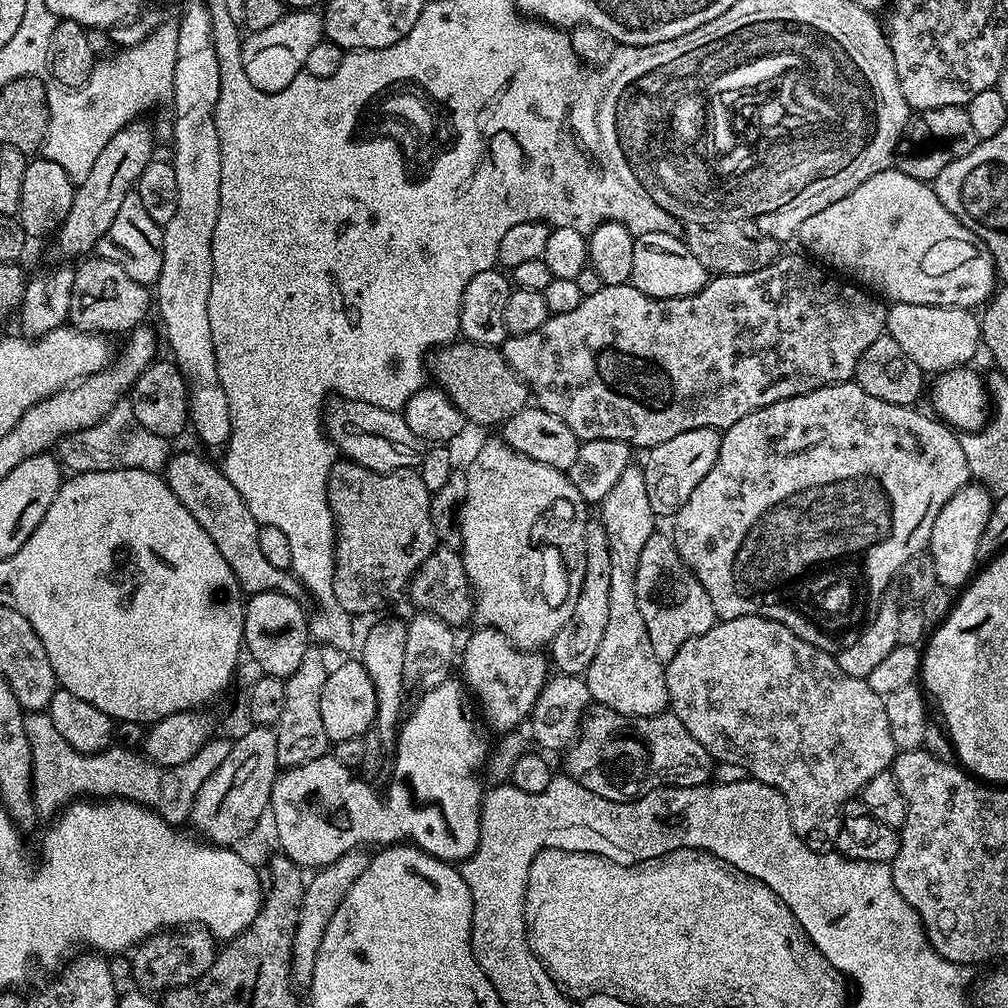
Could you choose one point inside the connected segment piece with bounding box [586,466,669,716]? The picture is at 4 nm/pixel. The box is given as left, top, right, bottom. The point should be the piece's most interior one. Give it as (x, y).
(626, 677)

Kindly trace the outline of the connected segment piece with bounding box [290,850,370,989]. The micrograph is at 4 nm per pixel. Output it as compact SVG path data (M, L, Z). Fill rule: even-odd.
M357 850L342 854L325 868L307 877L302 894L302 902L298 910L298 922L292 935L292 970L291 978L297 989L307 989L314 978L314 962L318 958L318 946L322 946L322 934L326 934L326 926L330 926L330 918L334 918L334 910L346 898L350 886L368 869L370 859L367 851Z

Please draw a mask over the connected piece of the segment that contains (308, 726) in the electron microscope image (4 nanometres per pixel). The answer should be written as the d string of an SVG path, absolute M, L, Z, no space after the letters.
M309 646L306 654L302 654L302 662L298 670L284 680L286 699L282 709L282 718L274 725L277 738L277 762L281 769L302 766L306 762L314 762L314 758L329 755L330 741L326 734L326 726L322 723L322 686L326 686L326 678L330 664L316 646Z

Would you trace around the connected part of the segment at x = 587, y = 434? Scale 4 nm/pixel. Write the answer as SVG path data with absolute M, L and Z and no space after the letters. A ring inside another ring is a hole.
M782 254L770 266L754 274L713 275L701 292L682 298L655 300L653 296L642 294L642 290L635 288L631 282L618 286L606 284L602 290L598 290L598 294L584 297L582 306L575 310L557 316L549 315L548 320L538 326L538 330L530 330L530 334L509 336L502 345L504 357L508 365L520 375L520 379L528 385L535 407L546 410L546 414L554 414L554 418L562 418L562 422L566 422L566 426L570 426L570 430L574 430L574 434L582 442L610 438L631 444L636 450L647 450L662 442L670 442L670 438L686 430L729 428L734 426L734 422L738 422L738 418L746 418L746 414L754 414L754 410L762 410L762 406L810 394L827 384L851 381L856 374L858 358L862 358L866 346L872 345L874 338L885 335L888 308L873 293L835 275L824 276L825 269L819 263L813 262L807 255L799 255Z

